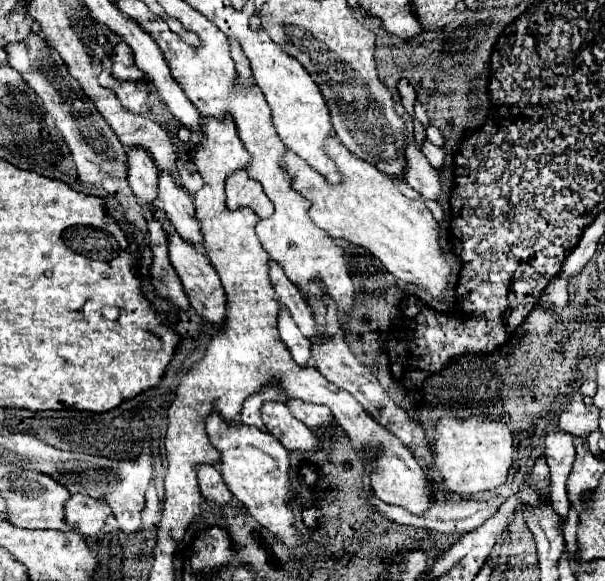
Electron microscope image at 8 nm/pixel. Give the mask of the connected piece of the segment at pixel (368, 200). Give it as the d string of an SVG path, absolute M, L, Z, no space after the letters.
M336 138L326 140L326 152L338 164L338 170L344 176L344 182L338 186L326 182L322 174L310 168L294 152L286 150L284 156L284 166L292 178L294 188L312 202L312 222L332 238L342 238L366 248L398 280L420 286L432 296L434 302L442 302L444 292L448 288L456 288L456 282L452 282L452 270L456 262L444 258L444 252L438 244L438 224L426 204L402 196L386 174L376 170L372 164L366 164L364 160L356 158Z

